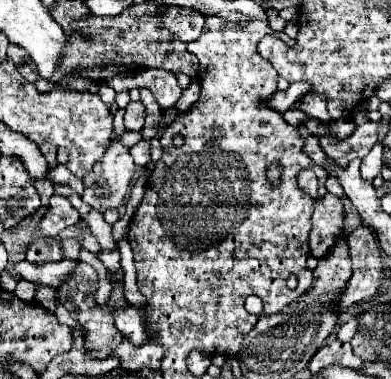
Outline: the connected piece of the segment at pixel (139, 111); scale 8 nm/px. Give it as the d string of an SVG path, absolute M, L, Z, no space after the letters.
M141 101L137 103L129 103L127 109L125 109L125 129L127 131L141 131L145 123L145 107Z

